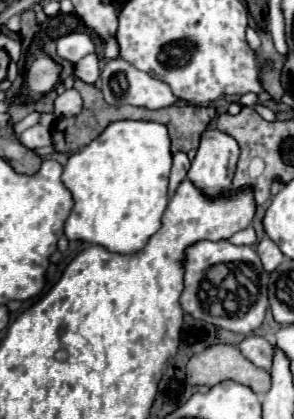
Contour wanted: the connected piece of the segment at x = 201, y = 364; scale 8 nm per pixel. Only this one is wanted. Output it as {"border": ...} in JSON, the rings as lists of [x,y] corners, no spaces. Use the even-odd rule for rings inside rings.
{"border":[[[210,345],[202,353],[192,355],[186,365],[186,375],[190,385],[214,387],[232,379],[258,395],[270,389],[270,373],[254,367],[234,345]]]}

